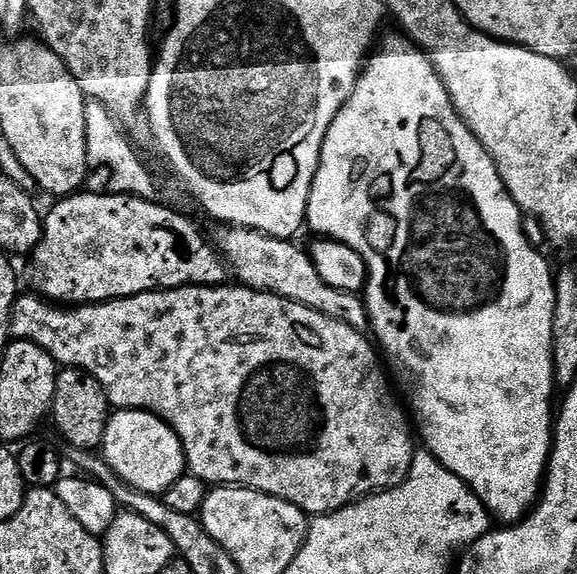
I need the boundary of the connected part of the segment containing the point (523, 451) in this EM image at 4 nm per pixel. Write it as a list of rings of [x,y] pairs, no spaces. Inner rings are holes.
[[[399,39],[400,40],[390,41],[381,52],[376,50],[369,55],[366,61],[366,67],[361,71],[360,77],[356,80],[356,85],[350,94],[350,98],[344,103],[342,110],[338,110],[338,114],[334,118],[334,122],[326,134],[324,145],[320,151],[320,165],[316,171],[316,177],[312,183],[310,198],[308,199],[306,224],[309,229],[312,227],[313,230],[317,232],[315,234],[317,237],[336,240],[339,244],[350,246],[350,250],[354,250],[364,259],[364,264],[368,267],[368,281],[364,283],[362,299],[364,302],[364,309],[368,312],[370,332],[374,337],[375,343],[382,349],[383,359],[386,361],[387,367],[390,369],[395,383],[398,385],[398,388],[398,383],[400,383],[400,388],[404,391],[405,397],[403,396],[403,399],[406,401],[407,411],[414,421],[414,428],[418,433],[419,439],[420,436],[424,439],[423,447],[431,452],[434,458],[438,458],[438,462],[442,462],[442,466],[446,466],[446,470],[450,470],[458,478],[462,478],[462,482],[468,484],[472,493],[483,502],[489,513],[491,513],[495,519],[497,516],[497,518],[501,520],[499,522],[501,525],[512,526],[523,520],[524,517],[532,511],[534,505],[539,501],[542,495],[542,485],[546,480],[546,469],[548,467],[552,450],[552,441],[554,439],[554,404],[552,408],[552,388],[554,389],[554,377],[552,374],[552,331],[554,330],[554,306],[556,305],[556,281],[554,279],[554,271],[552,272],[551,266],[548,265],[547,258],[544,257],[538,249],[532,248],[531,242],[528,241],[527,234],[524,233],[523,226],[520,225],[520,220],[522,221],[520,208],[514,202],[512,195],[506,190],[506,186],[502,182],[502,178],[498,174],[494,162],[488,157],[488,151],[486,151],[478,142],[475,134],[464,125],[462,118],[457,114],[456,109],[453,108],[452,99],[448,97],[446,86],[438,78],[438,74],[434,70],[432,63],[428,61],[427,56],[425,56],[419,48],[410,46],[407,39]]]

